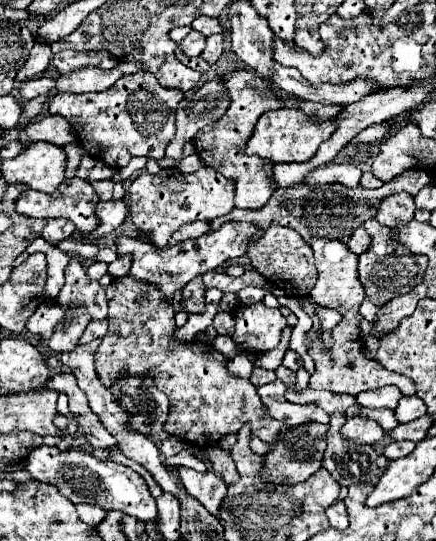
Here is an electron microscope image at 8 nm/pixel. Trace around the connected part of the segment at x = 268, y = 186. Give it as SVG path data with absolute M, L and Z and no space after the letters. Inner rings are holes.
M233 71L225 75L225 87L231 95L231 107L219 121L205 126L193 139L195 149L199 157L205 161L205 165L213 167L215 171L223 173L225 177L235 179L237 183L237 195L235 205L243 209L257 209L263 207L269 199L269 195L277 189L277 183L273 179L273 163L267 159L243 159L243 149L253 135L257 119L271 109L283 109L285 101L281 101L269 83L255 75L253 71Z

